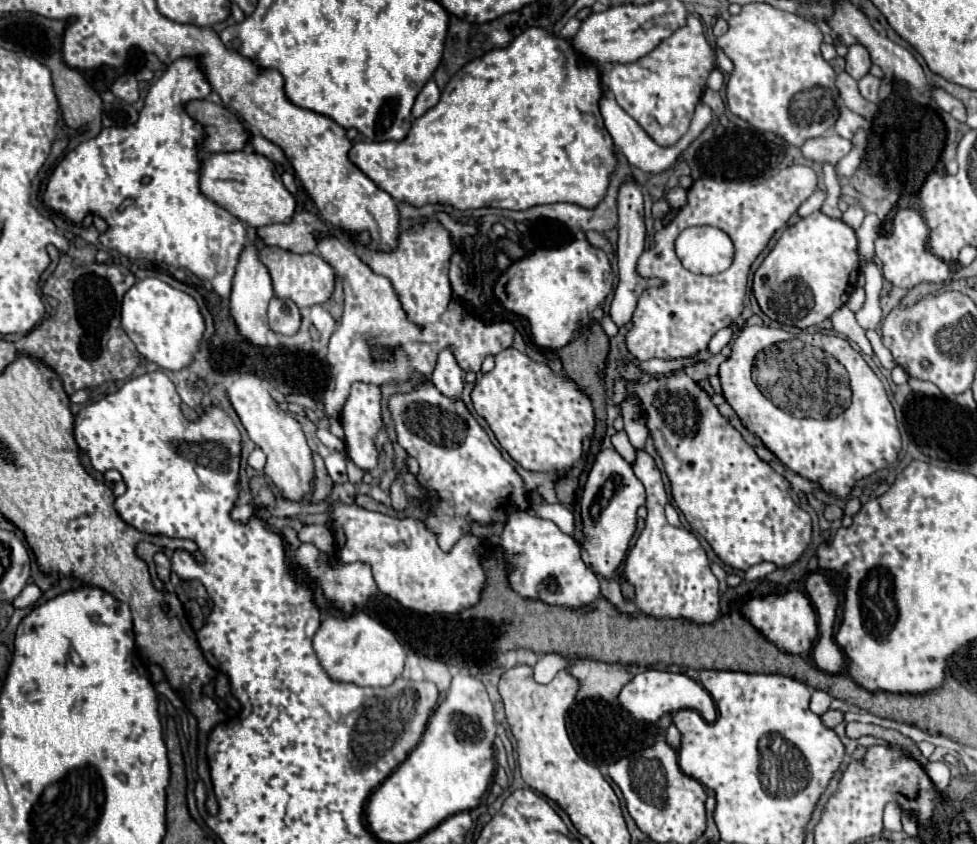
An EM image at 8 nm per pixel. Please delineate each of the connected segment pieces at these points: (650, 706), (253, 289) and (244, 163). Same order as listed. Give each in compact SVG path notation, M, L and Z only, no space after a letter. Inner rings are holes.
M645 669L643 673L635 675L621 691L619 703L639 721L655 723L665 713L677 713L681 709L689 708L697 710L707 721L717 719L717 709L713 699L701 683L693 681L691 677L683 673L671 673L671 671L657 671L657 669Z
M249 241L245 245L245 249L239 255L239 263L235 267L235 277L233 277L233 289L231 289L231 299L229 299L229 307L231 307L231 315L237 323L239 333L249 339L255 345L265 347L267 345L267 319L265 319L265 311L269 305L269 299L273 297L273 285L271 285L271 275L267 271L267 267L261 263L259 259L259 251L257 245L253 241Z
M251 147L207 157L201 167L201 191L211 201L219 203L237 219L249 223L255 229L273 223L289 223L297 209L297 201L283 185L275 163L265 155L251 151Z

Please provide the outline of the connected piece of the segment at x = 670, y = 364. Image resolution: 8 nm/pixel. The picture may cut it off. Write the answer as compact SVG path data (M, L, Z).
M689 357L689 359L675 359L675 361L665 361L665 359L649 359L649 361L643 361L639 363L643 371L651 373L651 375L657 375L657 373L665 373L669 369L679 369L679 367L685 367L685 365L691 365L695 363L695 357Z

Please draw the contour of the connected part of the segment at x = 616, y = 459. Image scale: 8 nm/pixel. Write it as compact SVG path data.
M601 449L593 461L579 501L585 535L581 545L581 559L599 577L607 581L621 579L621 565L627 557L631 537L637 531L637 509L643 503L645 487L635 477L631 465L615 449Z

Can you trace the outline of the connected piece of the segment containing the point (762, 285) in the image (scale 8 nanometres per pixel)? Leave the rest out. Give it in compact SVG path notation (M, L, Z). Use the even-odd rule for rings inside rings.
M821 211L799 219L787 227L773 251L763 259L753 277L753 295L761 311L781 325L807 329L823 323L837 311L857 283L857 237L841 219L831 219Z

